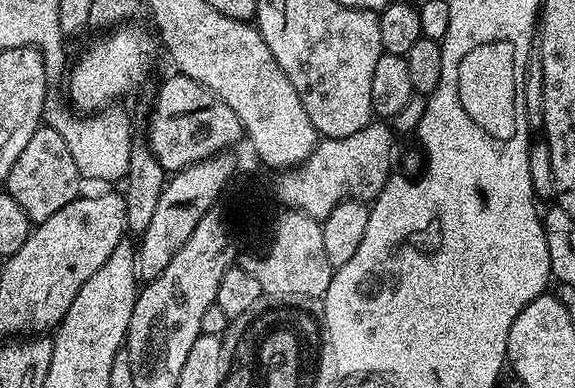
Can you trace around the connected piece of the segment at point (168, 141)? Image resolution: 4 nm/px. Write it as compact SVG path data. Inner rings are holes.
M172 73L172 78L164 80L151 110L151 123L147 126L145 137L153 156L168 172L183 170L197 164L214 154L230 151L244 141L243 125L237 120L237 112L225 104L211 90L206 90L197 80L189 80L184 74Z

